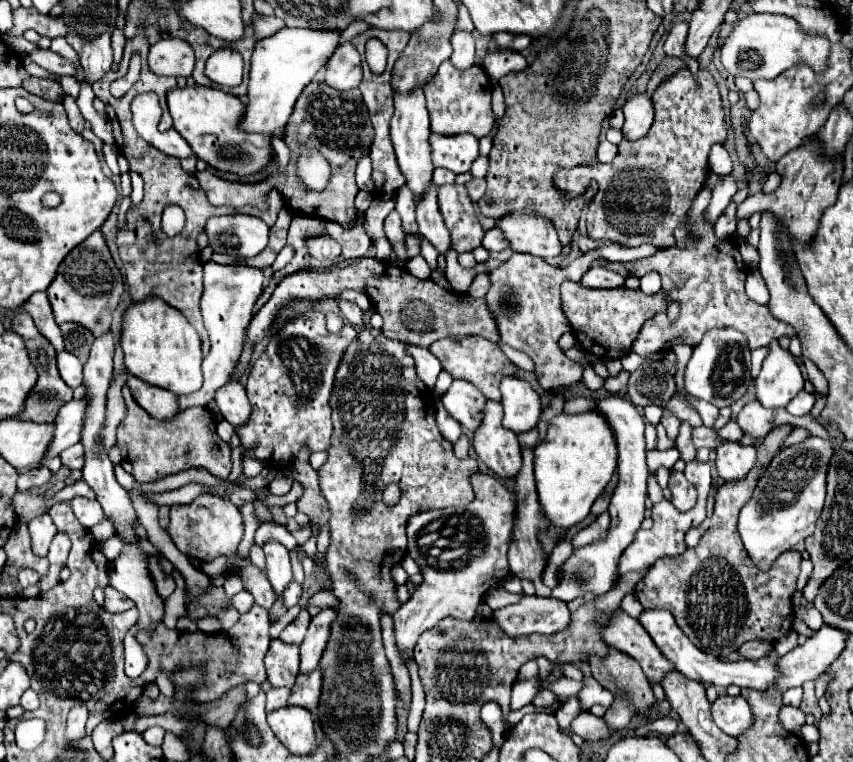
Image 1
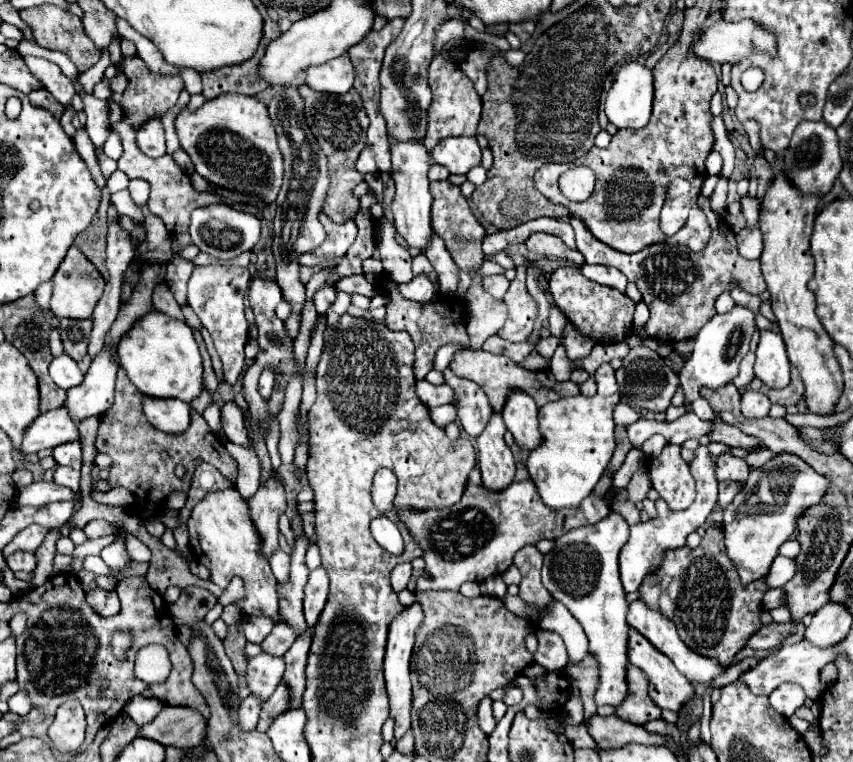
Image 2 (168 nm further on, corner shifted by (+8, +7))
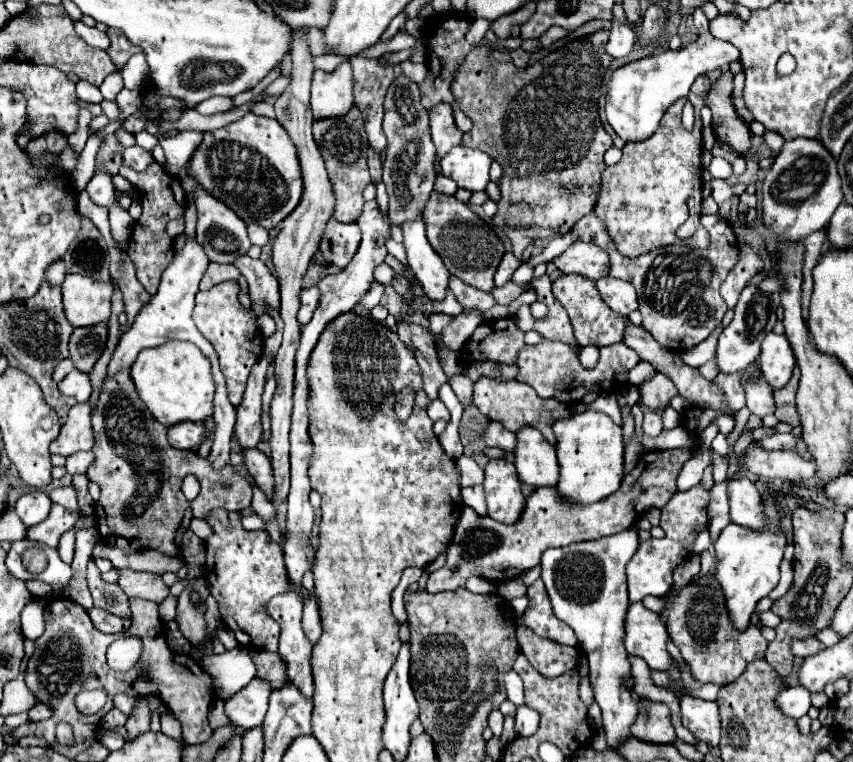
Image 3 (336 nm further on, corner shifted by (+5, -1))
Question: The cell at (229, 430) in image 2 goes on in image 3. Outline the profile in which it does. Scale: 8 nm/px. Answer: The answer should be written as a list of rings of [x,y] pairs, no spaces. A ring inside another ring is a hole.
[[[251,448],[251,450],[245,450],[243,452],[243,458],[245,458],[245,466],[249,470],[249,474],[253,476],[255,484],[265,492],[265,496],[271,500],[273,498],[273,492],[275,492],[275,482],[273,482],[273,470],[271,470],[271,462],[269,458],[259,452],[257,448]]]

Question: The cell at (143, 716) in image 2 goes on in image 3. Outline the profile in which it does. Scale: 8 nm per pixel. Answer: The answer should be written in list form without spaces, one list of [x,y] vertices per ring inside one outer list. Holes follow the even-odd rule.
[[[119,692],[119,694],[115,694],[113,696],[113,704],[115,704],[115,708],[119,708],[123,714],[131,714],[131,710],[133,710],[133,698],[131,696],[127,696],[127,694],[123,694],[123,692]]]

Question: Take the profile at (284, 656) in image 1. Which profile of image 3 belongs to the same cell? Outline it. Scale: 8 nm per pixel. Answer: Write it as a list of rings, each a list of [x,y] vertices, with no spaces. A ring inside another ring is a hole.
[[[253,678],[249,686],[239,690],[235,696],[231,696],[225,702],[225,714],[229,722],[245,730],[261,726],[267,712],[269,694],[271,694],[269,684],[265,680]]]

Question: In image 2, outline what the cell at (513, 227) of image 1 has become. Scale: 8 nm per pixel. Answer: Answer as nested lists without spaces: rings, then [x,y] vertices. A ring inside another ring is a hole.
[[[534,232],[534,234],[526,240],[526,248],[528,248],[530,252],[542,254],[542,256],[546,256],[546,258],[566,258],[566,260],[574,260],[578,266],[584,262],[584,258],[580,256],[580,252],[568,250],[568,246],[566,246],[560,238],[552,236],[552,234],[544,234],[544,232],[540,232],[540,234]]]

